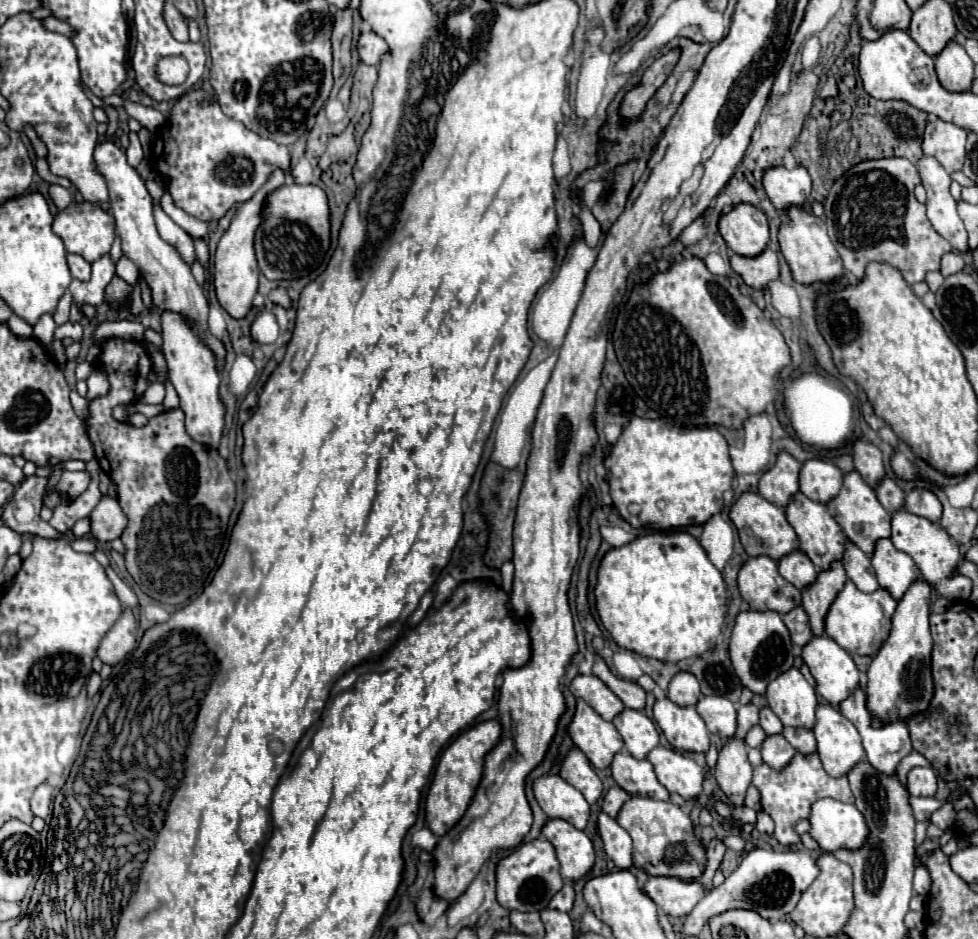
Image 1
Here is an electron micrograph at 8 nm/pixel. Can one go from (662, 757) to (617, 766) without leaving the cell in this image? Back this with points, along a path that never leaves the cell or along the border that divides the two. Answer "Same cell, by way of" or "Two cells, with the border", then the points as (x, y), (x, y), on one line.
Two cells, with the border (647, 759), (654, 766), (660, 784), (669, 793)

